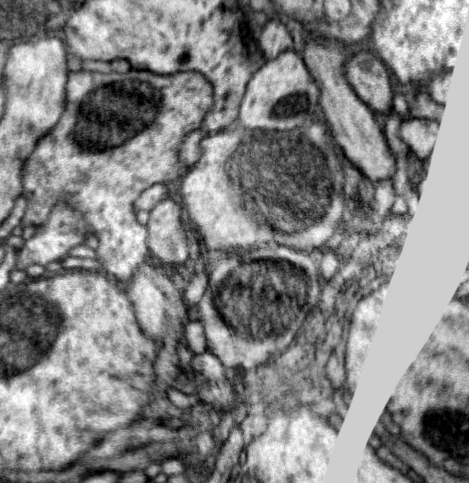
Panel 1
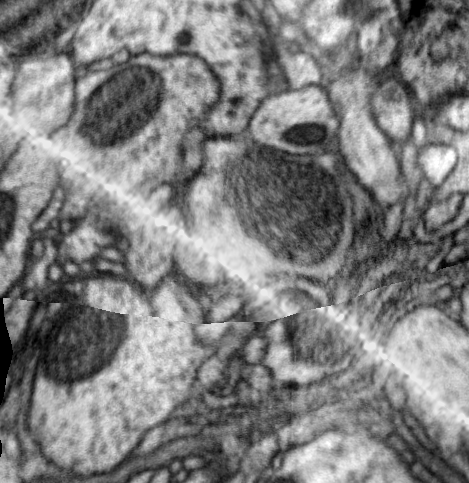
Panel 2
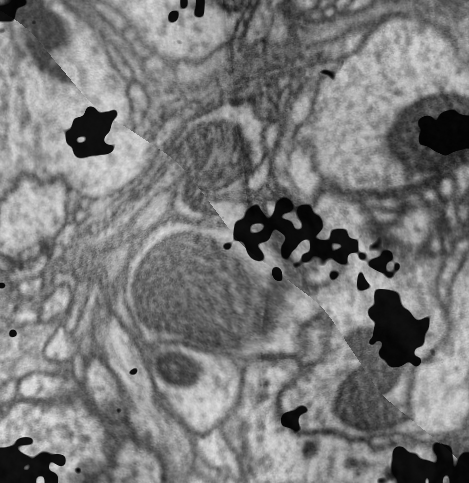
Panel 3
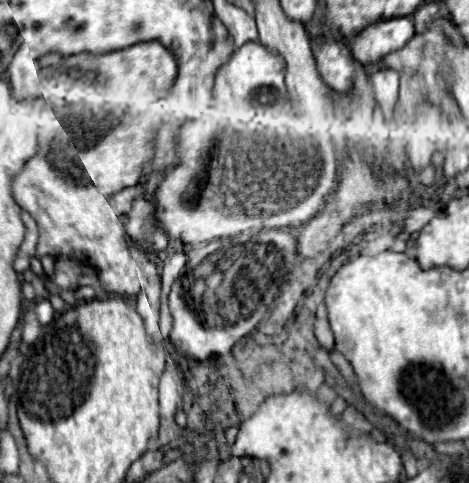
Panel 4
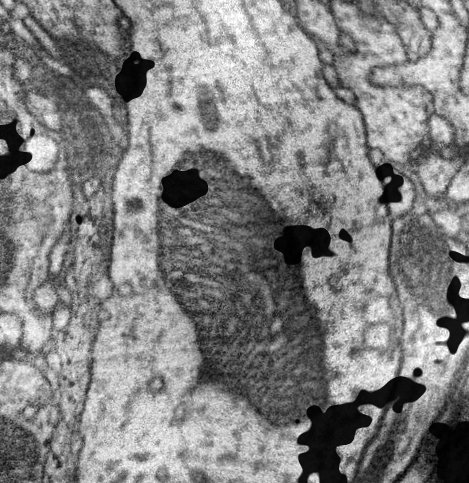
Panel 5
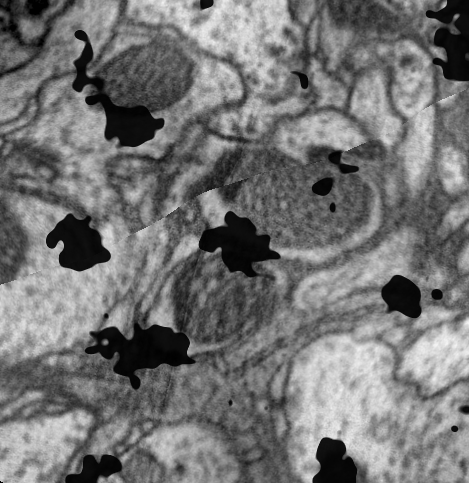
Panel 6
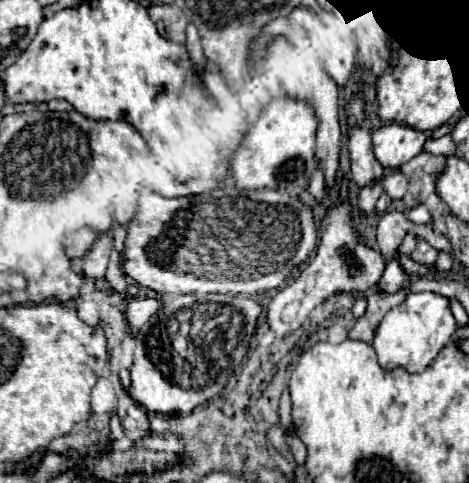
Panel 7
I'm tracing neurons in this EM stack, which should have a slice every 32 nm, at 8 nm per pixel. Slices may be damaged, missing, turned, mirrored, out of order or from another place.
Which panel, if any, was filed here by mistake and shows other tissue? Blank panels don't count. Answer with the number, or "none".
5

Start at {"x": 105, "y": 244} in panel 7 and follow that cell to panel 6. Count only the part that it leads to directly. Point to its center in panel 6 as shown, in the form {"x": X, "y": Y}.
{"x": 134, "y": 189}

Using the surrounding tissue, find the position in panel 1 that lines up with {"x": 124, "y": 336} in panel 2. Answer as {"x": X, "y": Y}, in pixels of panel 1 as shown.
{"x": 63, "y": 327}

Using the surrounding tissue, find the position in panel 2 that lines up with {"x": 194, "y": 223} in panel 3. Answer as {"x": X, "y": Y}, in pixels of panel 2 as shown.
{"x": 301, "y": 276}

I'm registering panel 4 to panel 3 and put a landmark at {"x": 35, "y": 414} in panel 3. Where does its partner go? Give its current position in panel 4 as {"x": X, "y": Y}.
{"x": 390, "y": 5}

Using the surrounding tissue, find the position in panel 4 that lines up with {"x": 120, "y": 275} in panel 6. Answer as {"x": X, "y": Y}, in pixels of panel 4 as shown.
{"x": 152, "y": 354}

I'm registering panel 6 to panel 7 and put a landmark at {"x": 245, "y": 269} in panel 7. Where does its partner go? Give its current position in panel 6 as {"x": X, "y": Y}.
{"x": 285, "y": 228}

